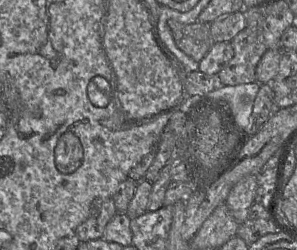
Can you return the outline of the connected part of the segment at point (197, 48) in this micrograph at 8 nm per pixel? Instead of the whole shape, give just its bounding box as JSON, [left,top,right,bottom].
[168,19,215,62]

